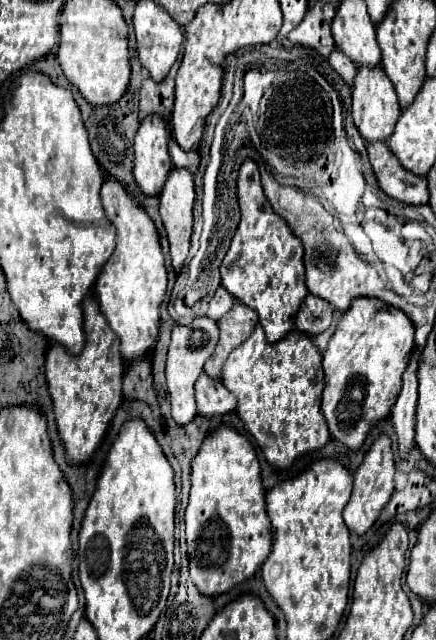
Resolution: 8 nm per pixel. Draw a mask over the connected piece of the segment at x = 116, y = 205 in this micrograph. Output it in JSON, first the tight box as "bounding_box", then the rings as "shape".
{"bounding_box":[95,178,167,362],"shape":[[[115,178],[105,180],[101,188],[101,200],[109,220],[117,228],[117,246],[97,278],[95,294],[101,304],[101,312],[121,340],[121,356],[125,362],[135,362],[147,358],[157,342],[159,308],[165,300],[167,270],[155,224],[147,212],[143,212],[143,208],[131,200],[131,196]]]}

